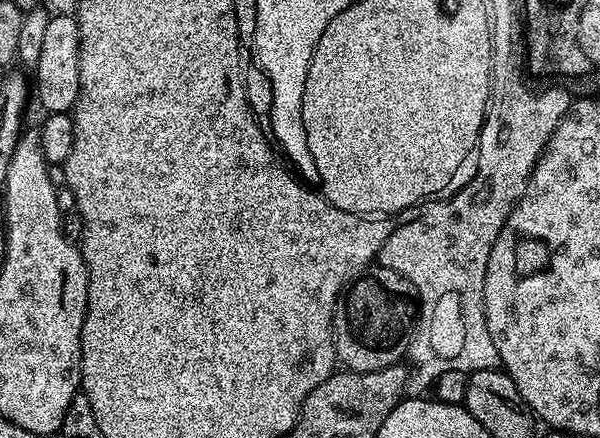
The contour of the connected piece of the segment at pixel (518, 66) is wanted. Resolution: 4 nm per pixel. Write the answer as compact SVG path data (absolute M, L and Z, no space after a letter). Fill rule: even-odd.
M499 16L492 18L492 97L488 100L488 116L484 119L480 144L474 155L476 175L447 200L429 201L414 220L393 225L378 255L379 265L402 275L412 285L418 299L416 329L408 345L406 358L428 380L435 380L442 372L495 370L500 366L498 348L494 348L494 340L490 340L490 328L486 328L484 281L487 261L490 260L494 240L498 240L498 232L502 232L512 207L524 195L528 178L532 175L544 145L574 101L562 87L555 84L549 85L549 90L528 90L523 80L526 77L524 47L512 32L506 32L508 28L500 19Z

